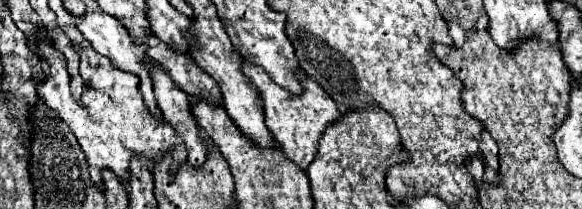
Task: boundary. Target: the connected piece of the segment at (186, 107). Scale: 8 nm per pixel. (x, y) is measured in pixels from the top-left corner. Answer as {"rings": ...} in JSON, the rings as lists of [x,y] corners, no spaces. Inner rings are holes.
{"rings":[[[154,65],[154,95],[158,97],[158,107],[162,109],[162,117],[172,123],[176,133],[182,137],[188,153],[188,163],[198,167],[206,161],[206,145],[202,143],[200,129],[190,113],[190,97],[182,93],[166,77],[166,69],[162,65]]]}

